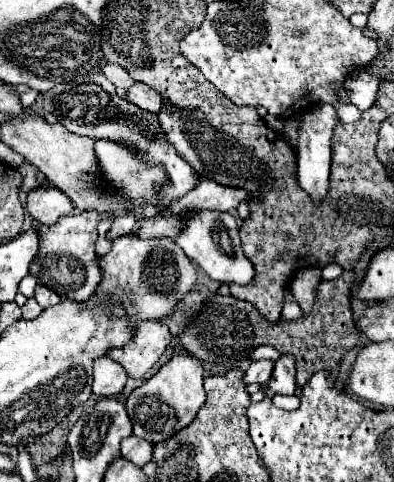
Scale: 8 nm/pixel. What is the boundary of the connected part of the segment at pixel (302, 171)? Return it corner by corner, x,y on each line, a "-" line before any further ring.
329,103
317,105
313,111
305,113
299,127
297,143
297,181
299,187
311,197
313,203
321,203
329,191
329,167
331,167
331,133
337,121
337,111

